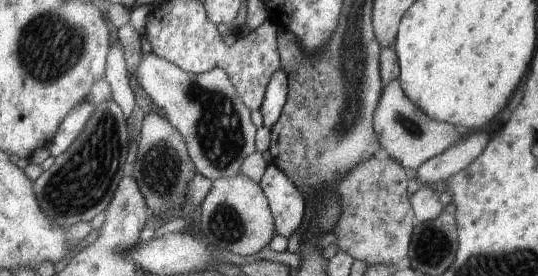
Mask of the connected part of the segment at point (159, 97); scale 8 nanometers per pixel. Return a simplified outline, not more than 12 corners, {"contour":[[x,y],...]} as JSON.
{"contour":[[152,52],[138,76],[184,136],[197,173],[240,173],[251,110],[224,68],[190,73]]}

